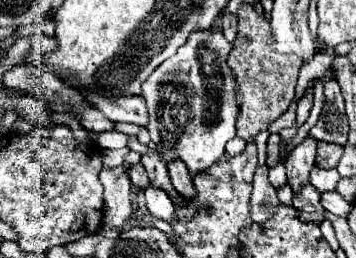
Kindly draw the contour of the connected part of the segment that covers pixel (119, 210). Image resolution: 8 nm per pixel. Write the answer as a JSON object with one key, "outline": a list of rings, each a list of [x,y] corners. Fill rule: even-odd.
{"outline":[[[123,163],[121,169],[101,169],[101,185],[105,187],[105,207],[103,225],[123,229],[131,217],[131,181],[129,165]]]}

